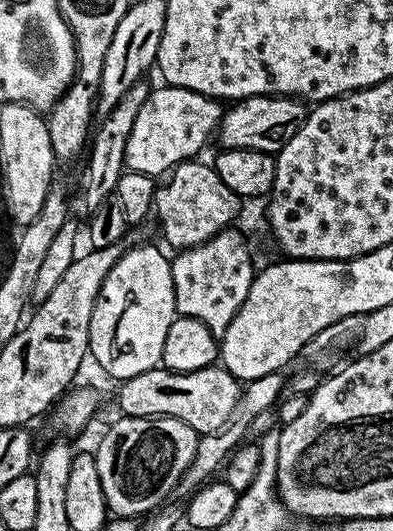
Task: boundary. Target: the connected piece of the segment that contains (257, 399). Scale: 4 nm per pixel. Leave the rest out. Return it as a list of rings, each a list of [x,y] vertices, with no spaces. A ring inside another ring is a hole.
[[[281,372],[273,373],[272,375],[260,375],[260,379],[249,382],[242,392],[241,400],[238,401],[236,407],[230,413],[229,425],[224,429],[217,429],[211,433],[204,433],[199,436],[196,455],[192,459],[188,471],[184,471],[184,475],[176,483],[176,487],[174,488],[173,496],[175,498],[189,498],[195,489],[201,488],[214,475],[212,473],[216,469],[221,470],[223,468],[230,454],[239,445],[243,444],[245,437],[242,436],[247,436],[252,419],[256,418],[256,415],[259,415],[262,411],[274,409],[276,402],[283,396],[284,377],[282,376],[283,374]]]

